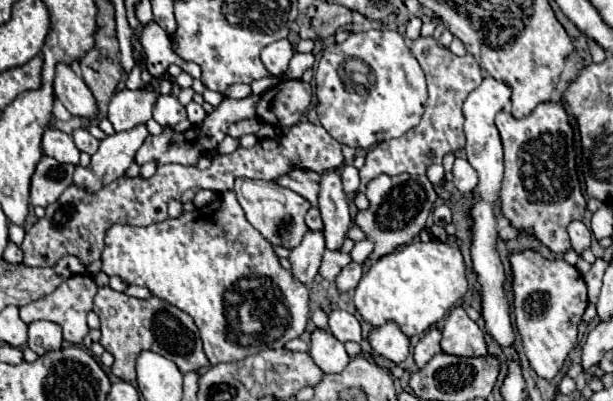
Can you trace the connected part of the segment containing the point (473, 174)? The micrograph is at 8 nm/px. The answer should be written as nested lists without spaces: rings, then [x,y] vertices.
[[[457,157],[453,163],[453,183],[461,193],[471,191],[477,185],[477,171],[473,171],[473,167],[467,163],[467,159]]]

